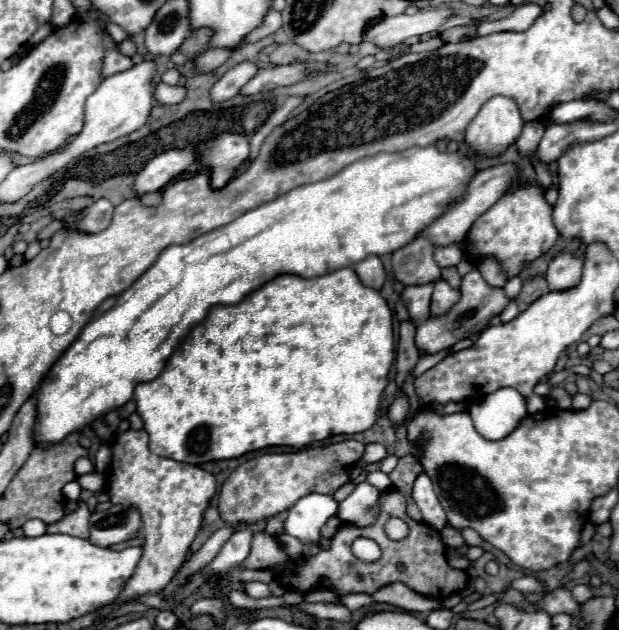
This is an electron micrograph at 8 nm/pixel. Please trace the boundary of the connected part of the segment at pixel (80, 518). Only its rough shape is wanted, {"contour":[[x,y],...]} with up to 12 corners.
{"contour":[[85,502],[47,526],[51,534],[89,538],[89,516]]}

